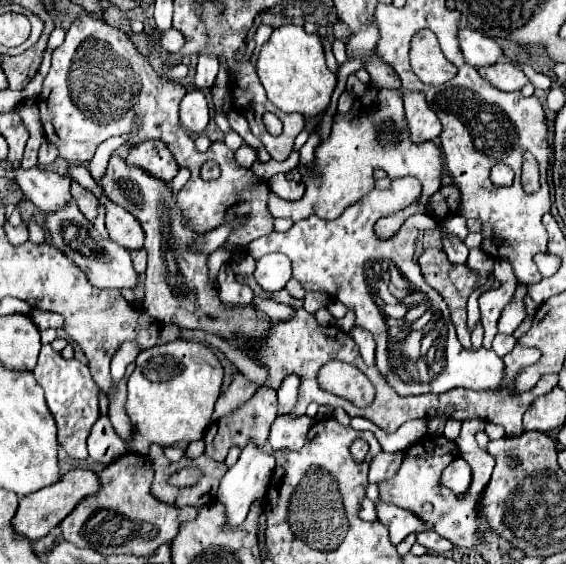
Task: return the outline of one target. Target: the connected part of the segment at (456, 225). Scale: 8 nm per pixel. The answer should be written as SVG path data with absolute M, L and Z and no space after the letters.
M452 215L452 217L448 217L440 229L442 229L442 231L446 231L448 235L462 237L462 241L464 241L464 239L466 239L466 235L468 235L466 219L464 219L464 217L460 217L460 215Z

